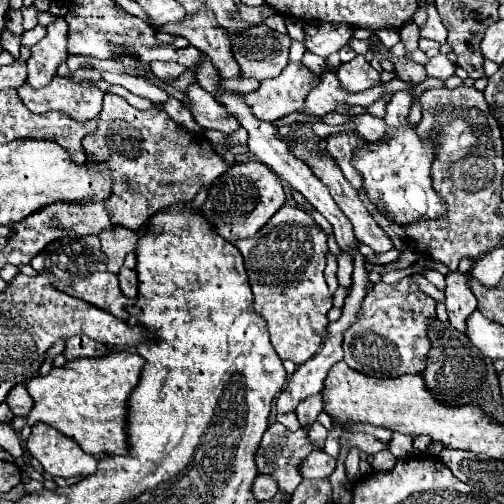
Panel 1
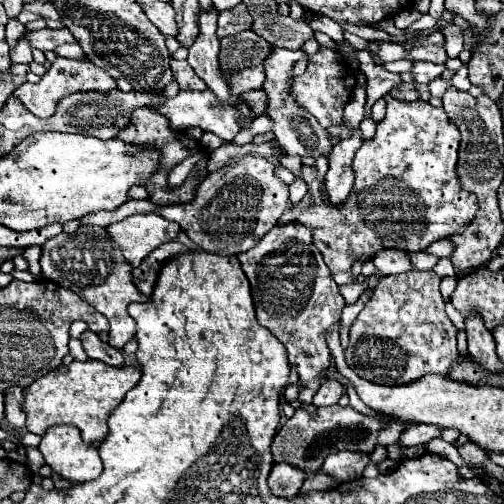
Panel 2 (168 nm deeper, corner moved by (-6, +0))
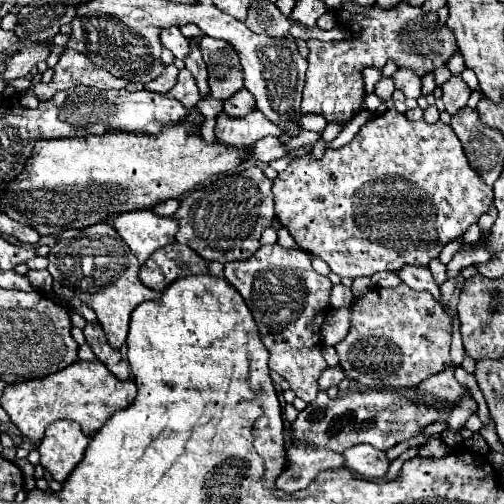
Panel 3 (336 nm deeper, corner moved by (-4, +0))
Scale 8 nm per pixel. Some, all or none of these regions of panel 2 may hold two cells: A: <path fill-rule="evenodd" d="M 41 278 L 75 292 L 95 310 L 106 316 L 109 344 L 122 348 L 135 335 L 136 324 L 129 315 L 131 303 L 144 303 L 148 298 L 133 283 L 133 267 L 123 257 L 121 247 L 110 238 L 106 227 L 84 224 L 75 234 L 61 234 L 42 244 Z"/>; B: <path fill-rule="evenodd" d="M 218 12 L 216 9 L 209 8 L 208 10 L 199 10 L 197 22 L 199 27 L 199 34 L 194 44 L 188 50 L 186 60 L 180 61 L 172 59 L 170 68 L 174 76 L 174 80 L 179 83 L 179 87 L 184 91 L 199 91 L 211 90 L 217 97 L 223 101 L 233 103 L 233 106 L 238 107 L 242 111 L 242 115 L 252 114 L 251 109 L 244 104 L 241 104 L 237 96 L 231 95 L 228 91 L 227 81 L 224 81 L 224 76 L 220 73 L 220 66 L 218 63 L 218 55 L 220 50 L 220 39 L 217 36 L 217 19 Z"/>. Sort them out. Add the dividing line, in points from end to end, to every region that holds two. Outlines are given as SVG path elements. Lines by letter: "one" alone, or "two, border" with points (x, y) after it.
A: one
B: two, border (186, 58), (190, 67), (205, 82), (208, 88)

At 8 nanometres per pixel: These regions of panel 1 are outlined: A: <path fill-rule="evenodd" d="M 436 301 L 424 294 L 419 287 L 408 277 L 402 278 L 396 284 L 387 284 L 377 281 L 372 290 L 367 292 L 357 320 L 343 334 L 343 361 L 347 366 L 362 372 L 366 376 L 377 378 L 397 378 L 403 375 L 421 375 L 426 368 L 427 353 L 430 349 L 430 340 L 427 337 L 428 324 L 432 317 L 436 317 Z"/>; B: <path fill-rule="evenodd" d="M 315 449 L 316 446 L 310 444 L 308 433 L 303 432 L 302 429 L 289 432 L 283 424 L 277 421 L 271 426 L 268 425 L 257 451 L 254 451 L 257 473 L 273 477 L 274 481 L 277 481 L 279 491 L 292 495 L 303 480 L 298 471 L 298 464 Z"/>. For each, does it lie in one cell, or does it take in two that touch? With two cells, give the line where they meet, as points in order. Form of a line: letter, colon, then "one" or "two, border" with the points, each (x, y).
A: one
B: one

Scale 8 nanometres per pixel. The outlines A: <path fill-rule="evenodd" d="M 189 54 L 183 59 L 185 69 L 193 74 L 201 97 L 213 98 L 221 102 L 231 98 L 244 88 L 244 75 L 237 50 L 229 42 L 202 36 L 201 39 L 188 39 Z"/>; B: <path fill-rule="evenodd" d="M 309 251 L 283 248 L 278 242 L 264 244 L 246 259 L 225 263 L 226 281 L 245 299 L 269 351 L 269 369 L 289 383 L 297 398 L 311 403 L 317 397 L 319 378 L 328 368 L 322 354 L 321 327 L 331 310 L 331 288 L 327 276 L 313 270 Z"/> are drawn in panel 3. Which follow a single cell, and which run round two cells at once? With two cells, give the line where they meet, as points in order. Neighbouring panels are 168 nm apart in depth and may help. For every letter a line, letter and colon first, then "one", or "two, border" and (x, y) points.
A: two, border (198, 40), (197, 44), (207, 71), (208, 91), (205, 94), (206, 96)
B: one

